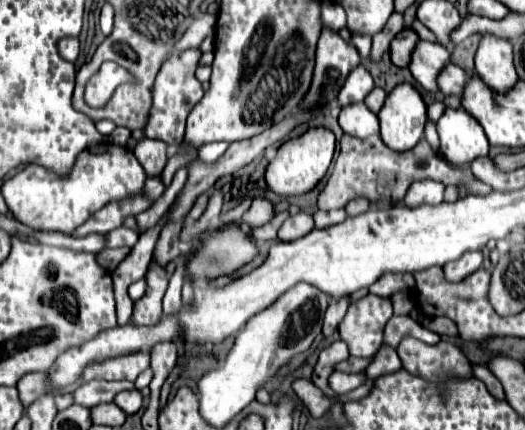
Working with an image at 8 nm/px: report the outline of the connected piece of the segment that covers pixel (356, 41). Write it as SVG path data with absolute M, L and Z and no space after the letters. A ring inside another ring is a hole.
M353 35L351 43L353 43L355 49L359 51L359 55L361 55L361 65L363 65L363 63L367 61L367 57L369 57L369 51L371 51L371 37L369 37L369 35Z

